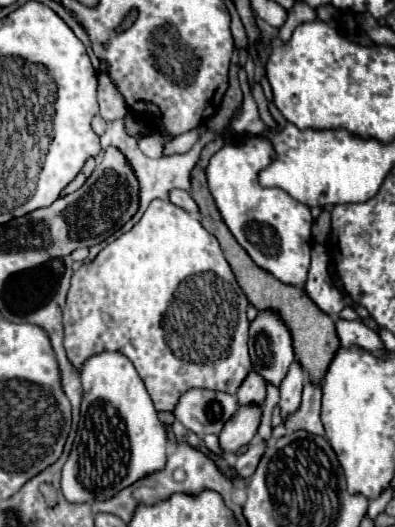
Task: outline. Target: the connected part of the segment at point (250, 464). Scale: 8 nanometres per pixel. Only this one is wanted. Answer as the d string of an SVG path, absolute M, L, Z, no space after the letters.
M256 441L254 445L250 445L248 447L248 451L246 453L242 453L242 455L238 455L236 459L236 465L234 465L234 469L238 471L238 475L240 477L250 477L250 475L254 475L254 469L258 467L258 461L260 461L260 457L262 457L262 453L266 451L266 441Z

